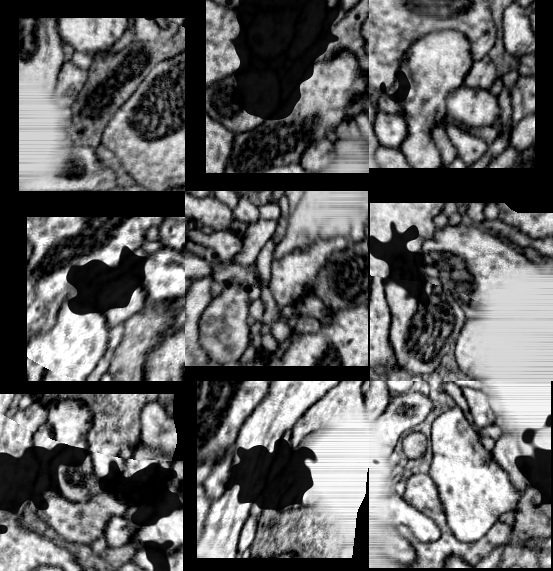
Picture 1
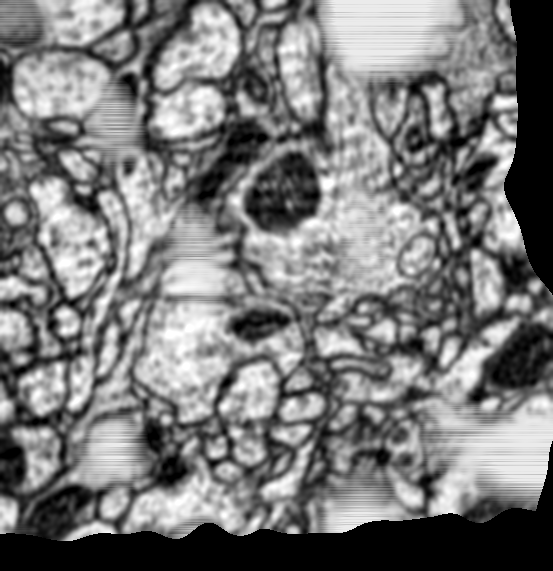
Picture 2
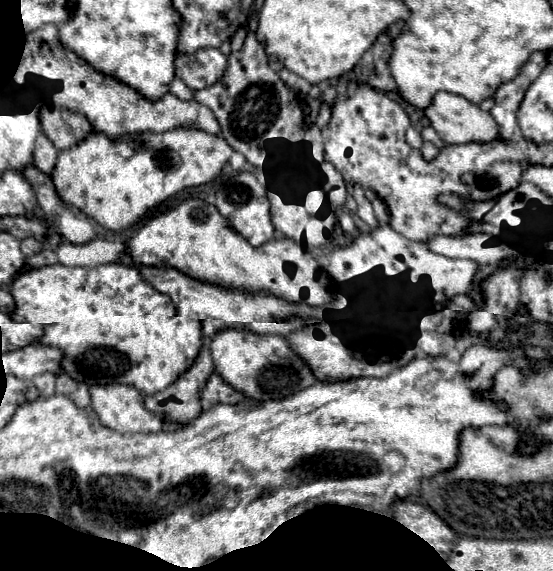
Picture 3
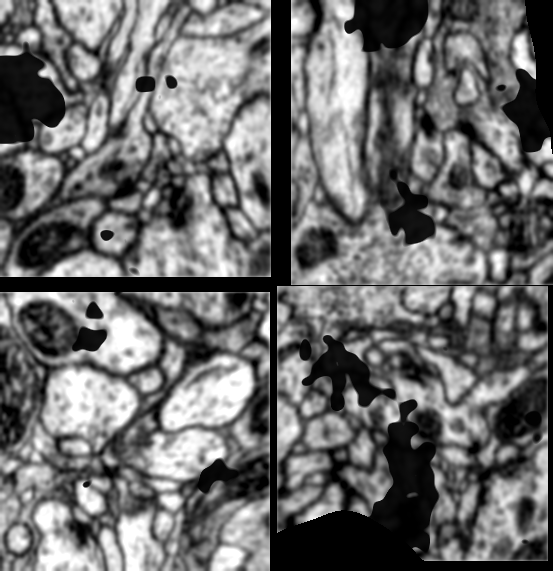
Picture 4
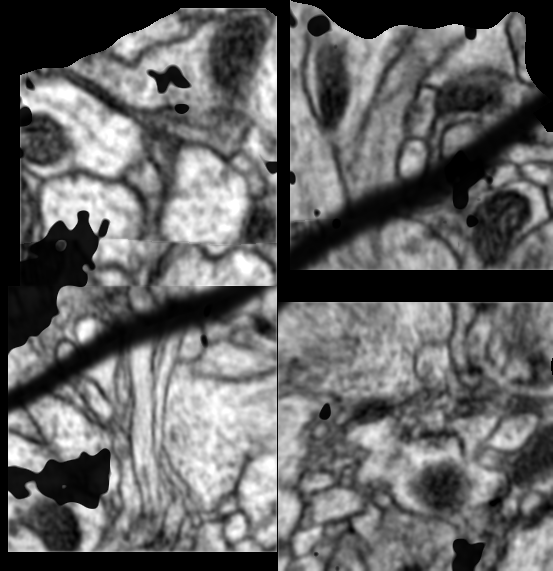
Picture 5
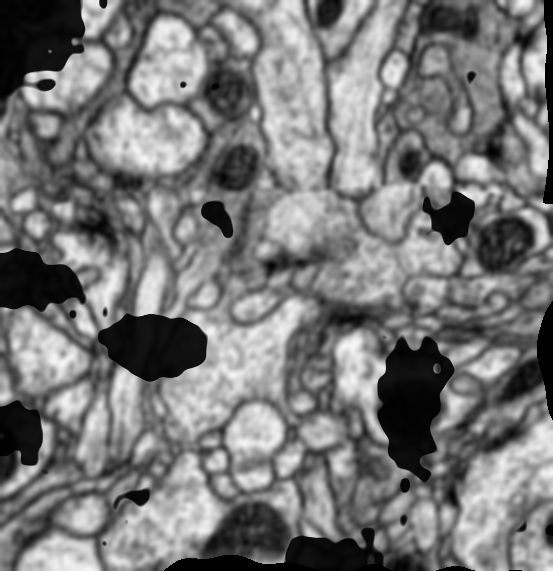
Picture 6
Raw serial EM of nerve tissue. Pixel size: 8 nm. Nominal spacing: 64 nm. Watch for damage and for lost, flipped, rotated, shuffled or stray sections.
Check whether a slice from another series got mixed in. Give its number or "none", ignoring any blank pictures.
3

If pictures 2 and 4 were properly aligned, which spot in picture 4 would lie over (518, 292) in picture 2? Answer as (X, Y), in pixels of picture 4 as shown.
(534, 349)

